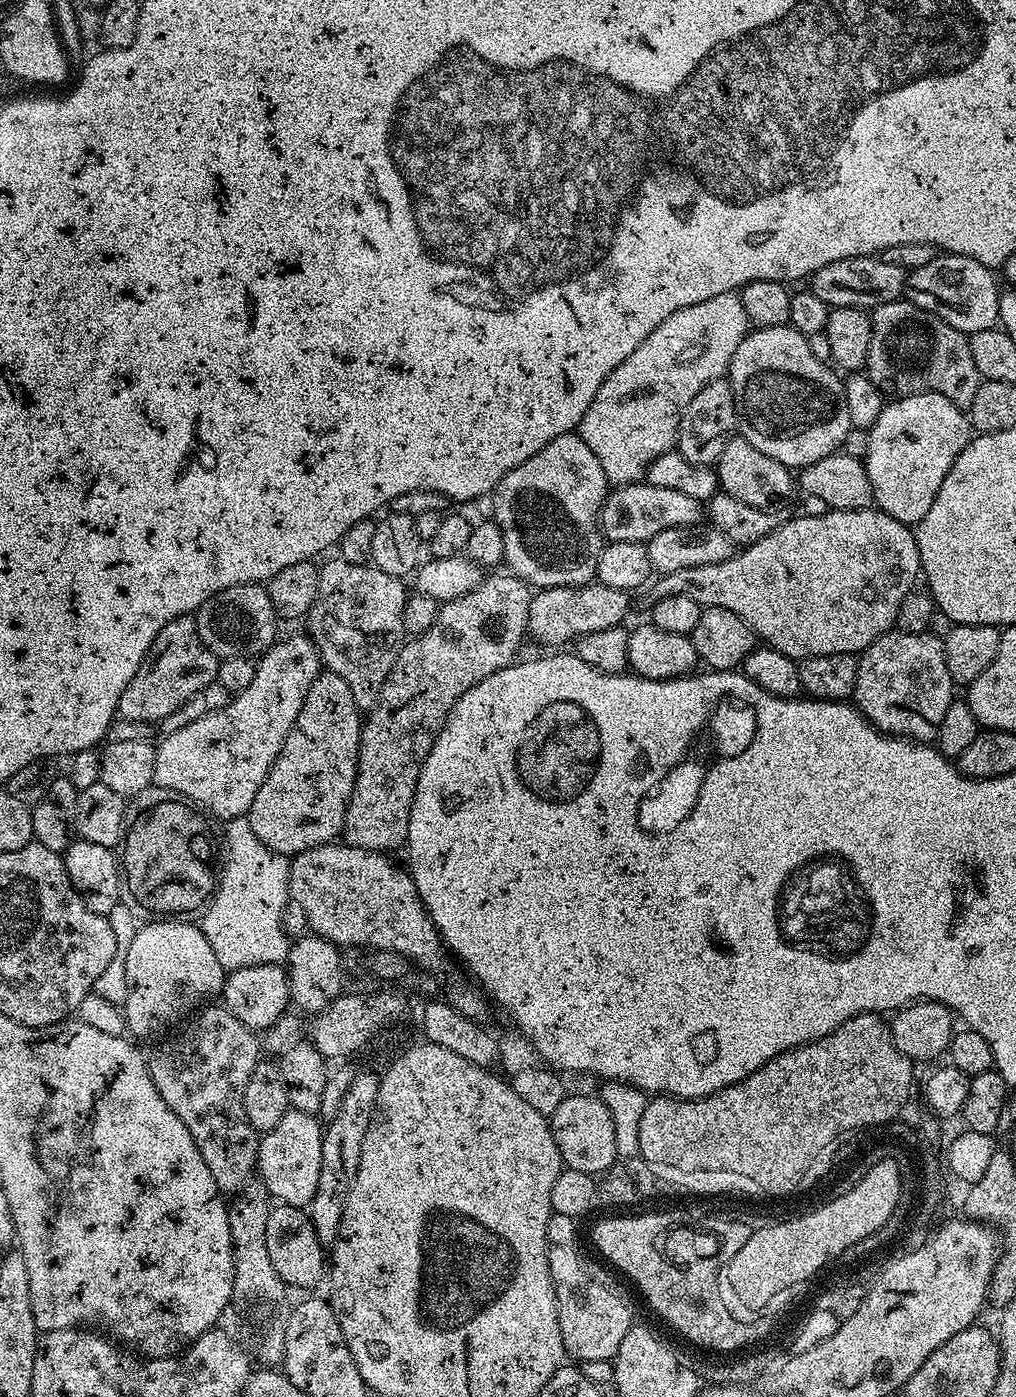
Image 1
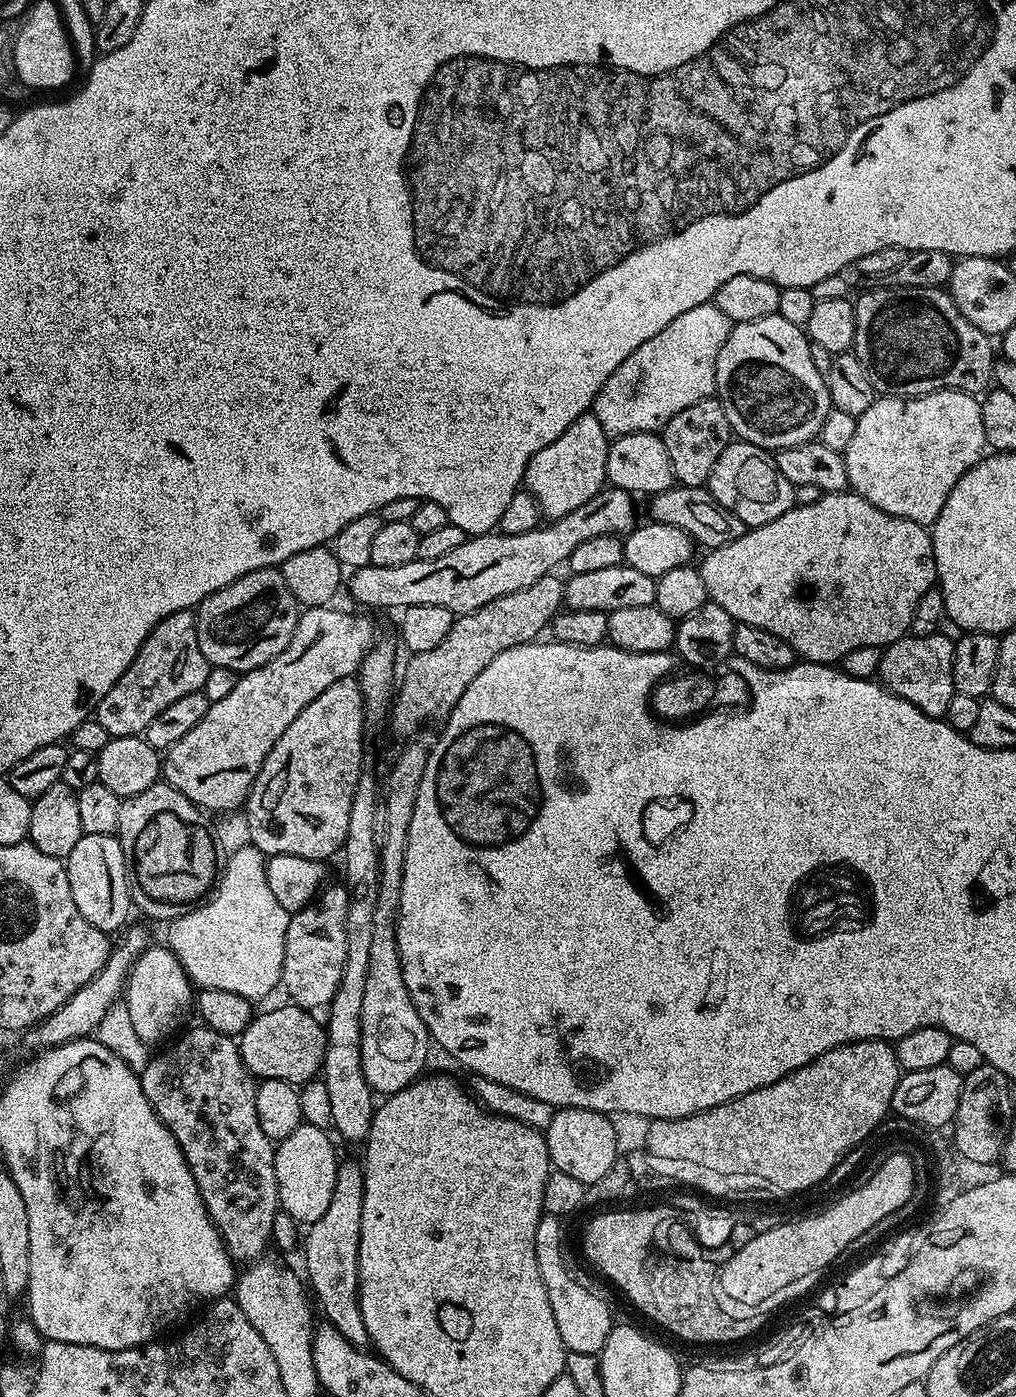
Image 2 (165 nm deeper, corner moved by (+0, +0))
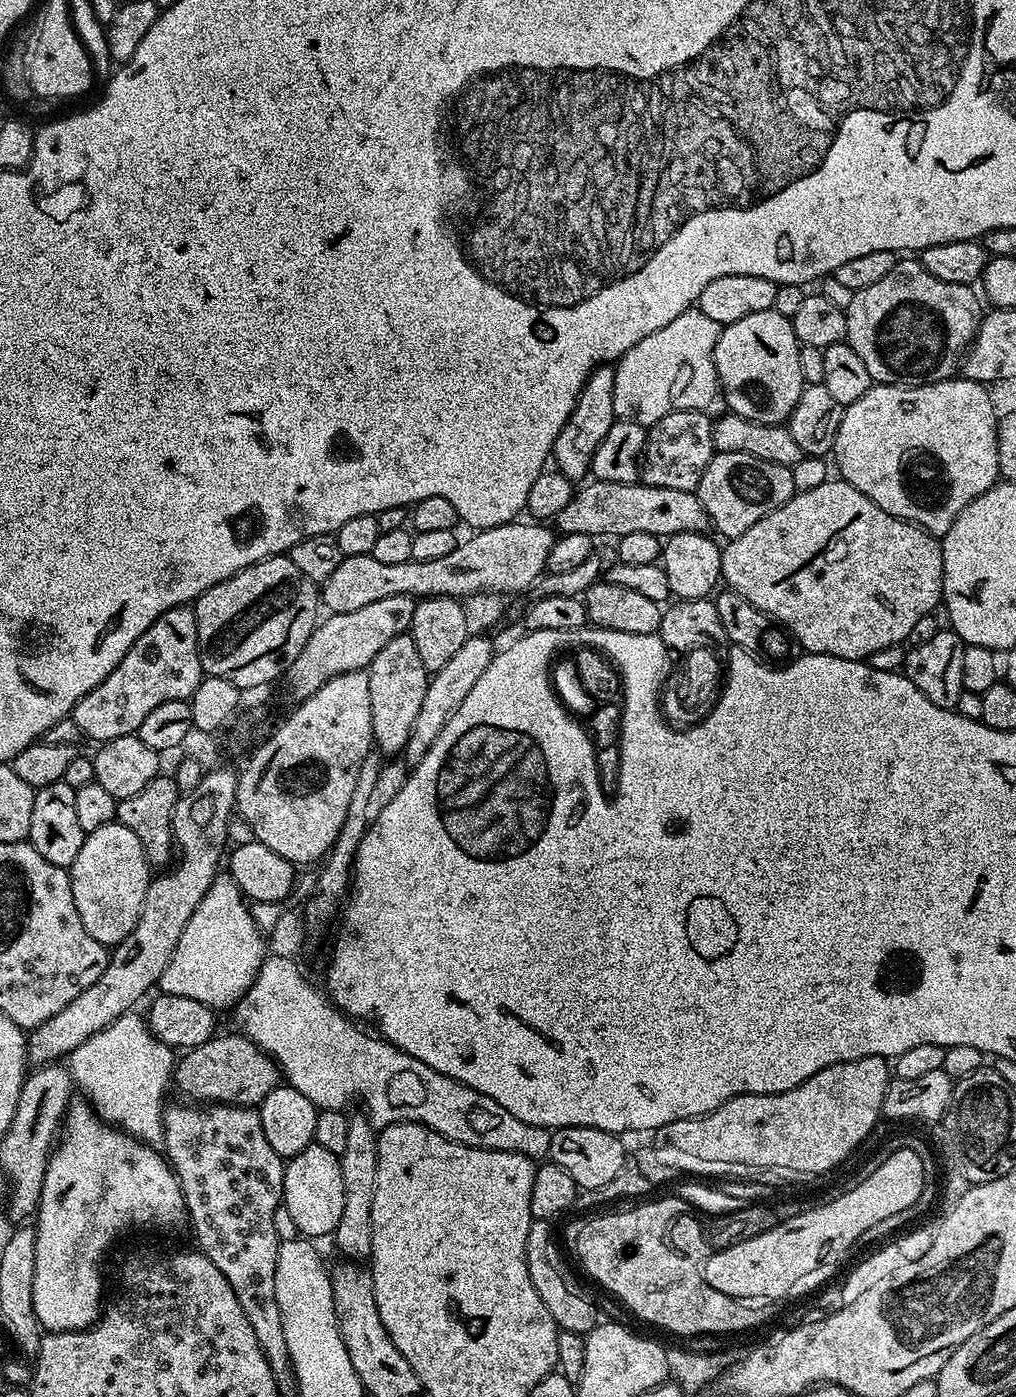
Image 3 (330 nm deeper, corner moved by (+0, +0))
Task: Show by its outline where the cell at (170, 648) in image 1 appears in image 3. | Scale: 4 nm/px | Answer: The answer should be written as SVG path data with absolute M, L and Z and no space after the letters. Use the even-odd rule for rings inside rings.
M188 606L171 608L136 639L108 677L76 703L70 719L78 722L83 737L95 742L135 736L150 710L162 706L162 702L188 700L201 679L195 611Z

